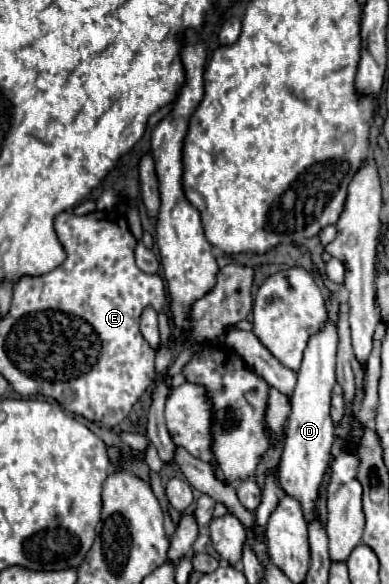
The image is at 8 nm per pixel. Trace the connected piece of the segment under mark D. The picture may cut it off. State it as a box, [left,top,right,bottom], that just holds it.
[277,323,337,523]

